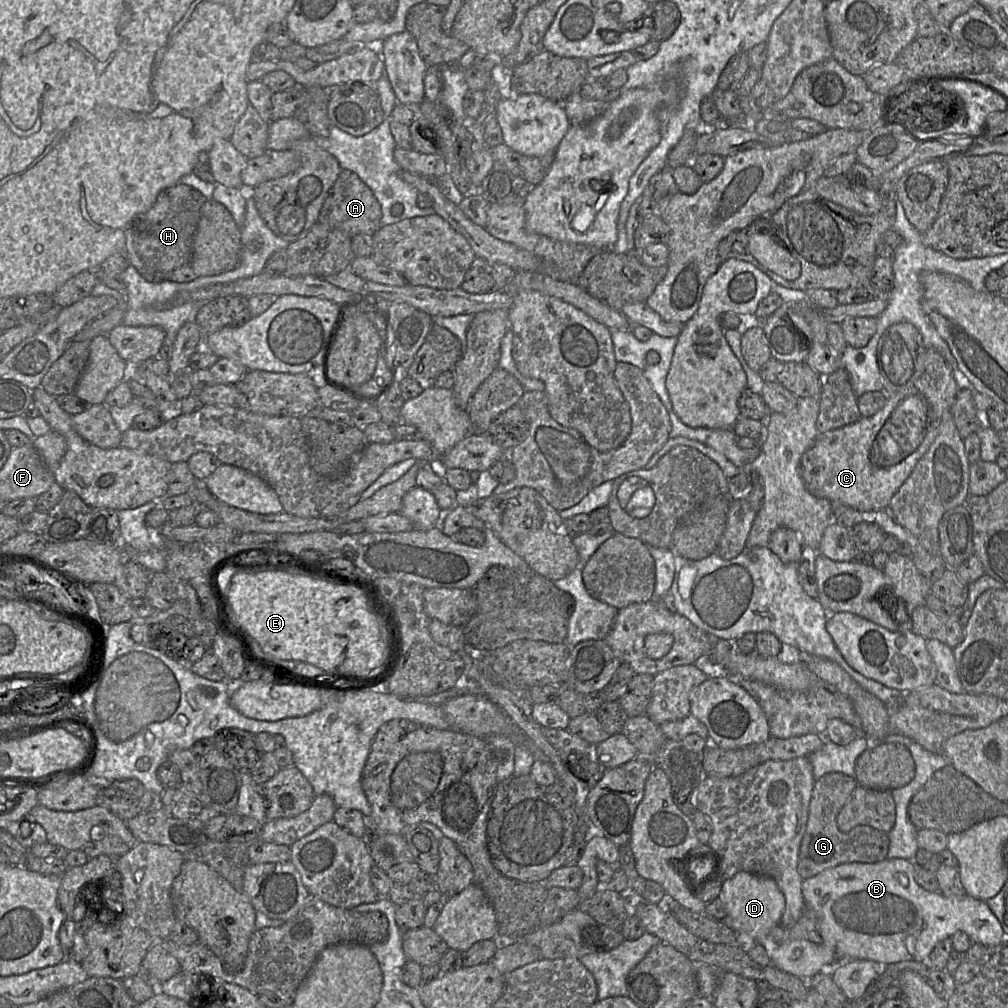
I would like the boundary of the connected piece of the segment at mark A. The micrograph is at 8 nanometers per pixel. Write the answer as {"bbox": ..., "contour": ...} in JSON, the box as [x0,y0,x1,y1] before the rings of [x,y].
{"bbox":[319,170,381,236],"contour":[[[341,170],[330,188],[319,214],[319,222],[340,230],[349,236],[373,235],[380,228],[381,206],[371,189],[353,172]]]}

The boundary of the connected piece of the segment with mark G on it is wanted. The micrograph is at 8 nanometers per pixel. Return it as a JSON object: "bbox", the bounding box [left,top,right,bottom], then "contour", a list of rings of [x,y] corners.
{"bbox":[797,772,889,880],"contour":[[[841,772],[827,773],[816,780],[808,823],[799,849],[797,869],[803,880],[841,864],[875,863],[887,859],[889,833],[870,826],[857,826],[847,833],[838,828],[837,817],[857,786],[856,779]]]}

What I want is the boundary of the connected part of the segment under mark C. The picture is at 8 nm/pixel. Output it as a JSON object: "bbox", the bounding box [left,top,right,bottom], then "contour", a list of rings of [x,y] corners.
{"bbox":[800,348,958,511],"contour":[[[927,348],[924,371],[911,389],[889,395],[883,408],[873,416],[861,417],[852,424],[818,434],[815,443],[800,461],[801,477],[806,489],[815,497],[830,500],[833,505],[845,505],[859,511],[885,510],[934,442],[943,414],[951,410],[958,390],[951,367],[938,352]]]}

